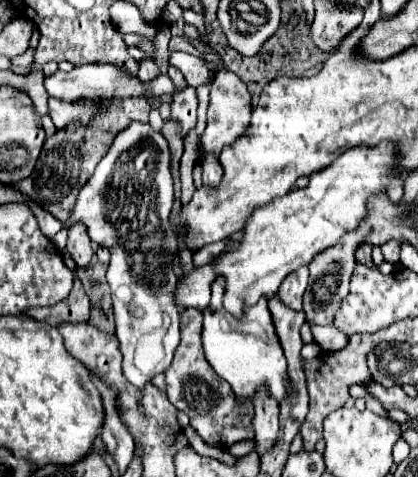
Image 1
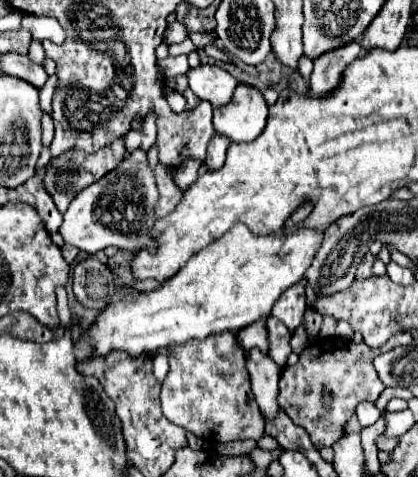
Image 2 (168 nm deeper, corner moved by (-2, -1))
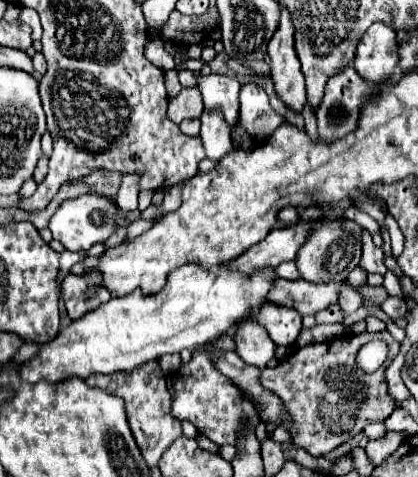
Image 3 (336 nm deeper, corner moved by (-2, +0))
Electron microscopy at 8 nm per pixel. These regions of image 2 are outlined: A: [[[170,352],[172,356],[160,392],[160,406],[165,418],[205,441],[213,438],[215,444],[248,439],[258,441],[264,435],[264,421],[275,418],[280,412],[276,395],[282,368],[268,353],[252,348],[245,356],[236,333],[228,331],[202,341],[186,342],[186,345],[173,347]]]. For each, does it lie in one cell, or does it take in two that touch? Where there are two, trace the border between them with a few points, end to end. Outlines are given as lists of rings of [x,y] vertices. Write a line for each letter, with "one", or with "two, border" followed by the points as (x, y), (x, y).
A: two, border (245, 356), (245, 367), (250, 388), (260, 414), (265, 419)

